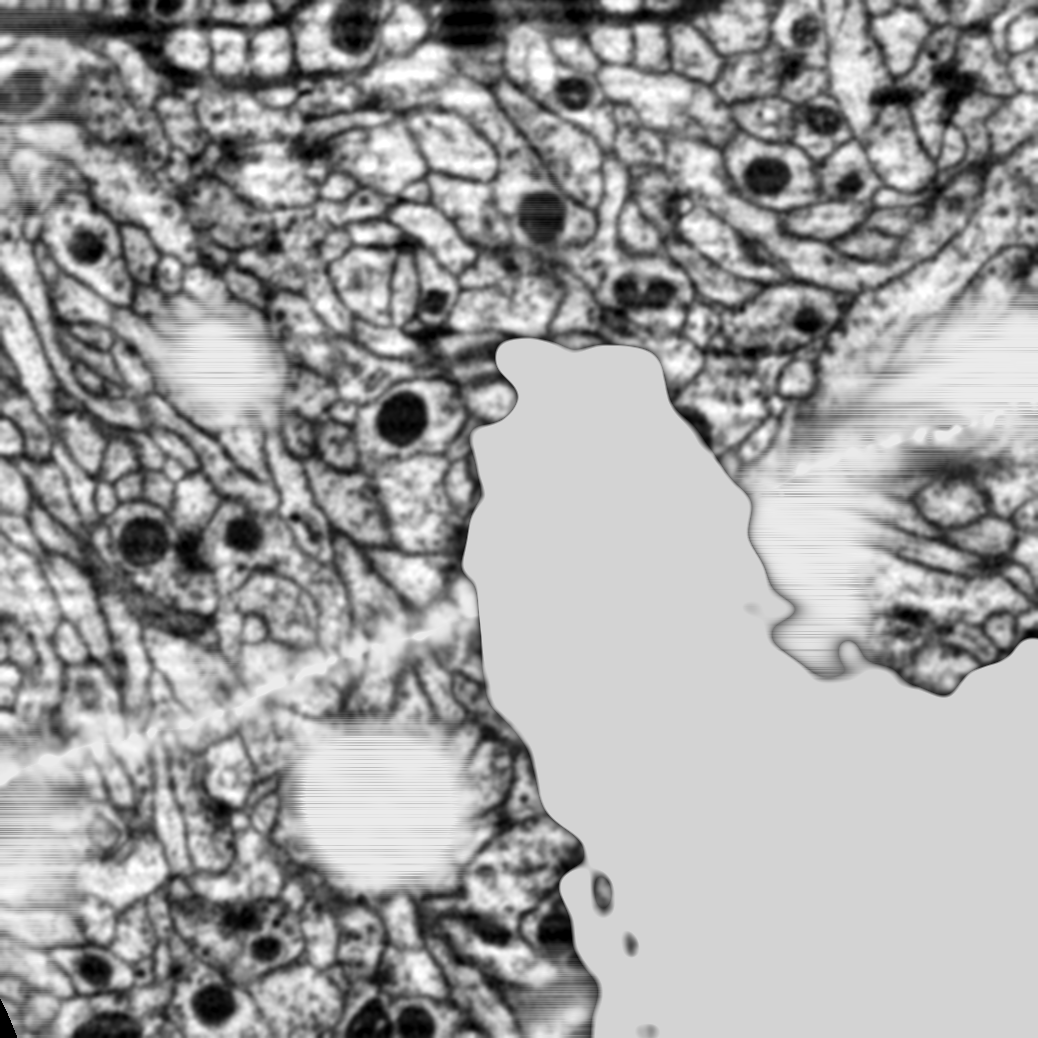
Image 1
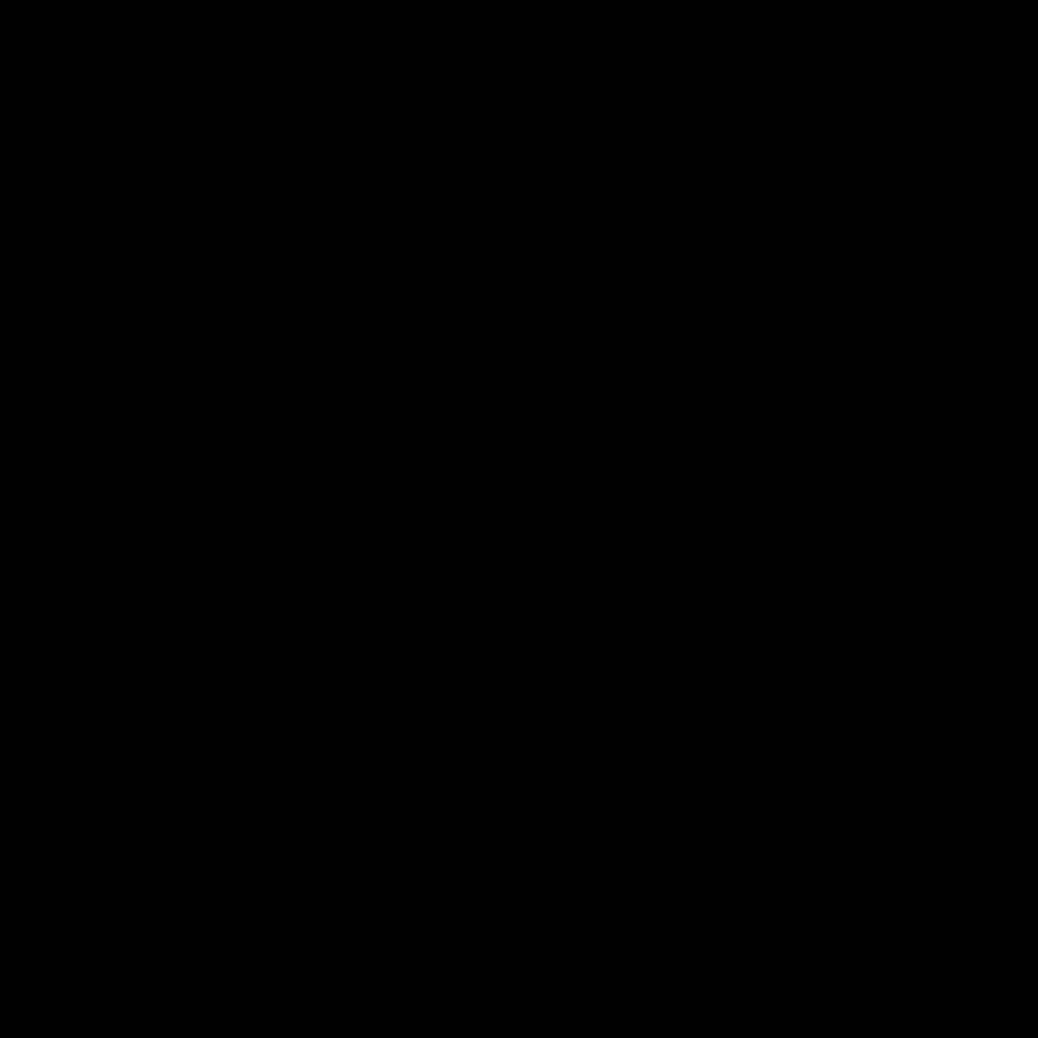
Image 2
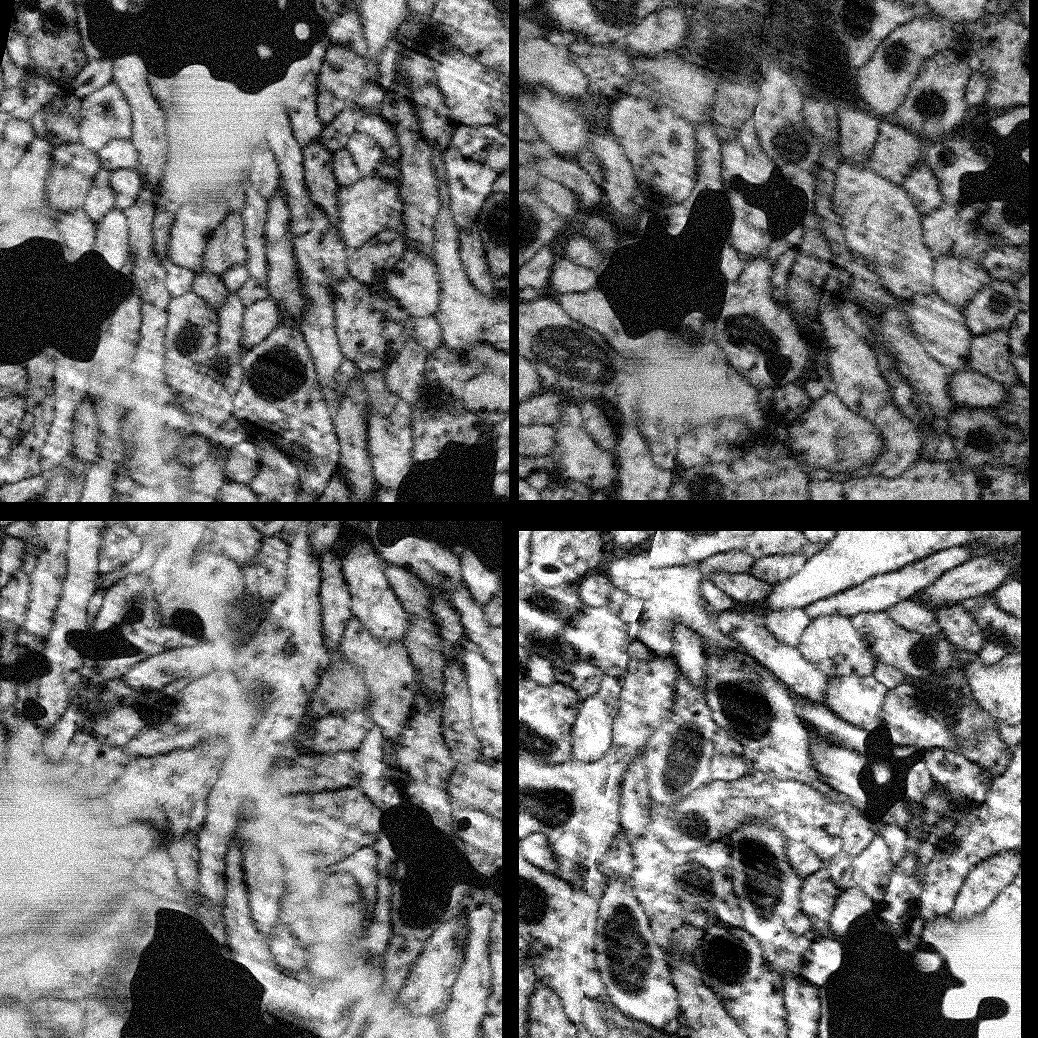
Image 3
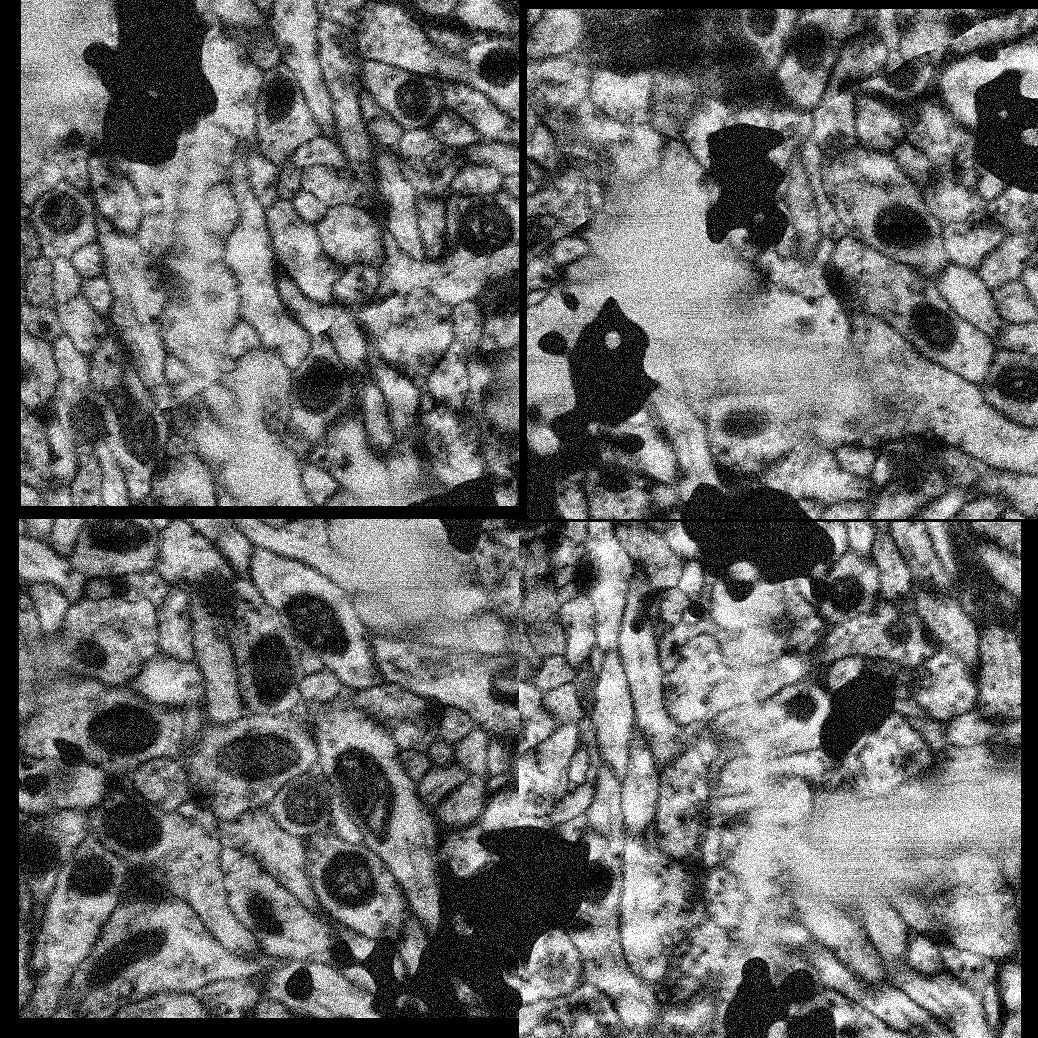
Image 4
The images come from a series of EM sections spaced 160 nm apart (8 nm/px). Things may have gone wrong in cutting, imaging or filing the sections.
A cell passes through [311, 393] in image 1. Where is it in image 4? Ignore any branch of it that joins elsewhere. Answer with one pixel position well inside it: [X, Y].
[482, 231]

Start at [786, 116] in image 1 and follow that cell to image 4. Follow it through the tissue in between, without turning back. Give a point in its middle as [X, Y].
[967, 244]

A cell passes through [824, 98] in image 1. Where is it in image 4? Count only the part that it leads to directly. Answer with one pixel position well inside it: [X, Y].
[1006, 263]

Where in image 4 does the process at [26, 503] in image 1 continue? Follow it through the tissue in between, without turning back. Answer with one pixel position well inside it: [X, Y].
[67, 282]

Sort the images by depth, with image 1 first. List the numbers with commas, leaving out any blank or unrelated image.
1, 3, 4

